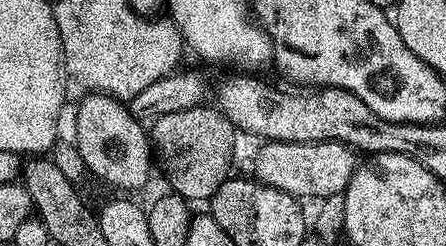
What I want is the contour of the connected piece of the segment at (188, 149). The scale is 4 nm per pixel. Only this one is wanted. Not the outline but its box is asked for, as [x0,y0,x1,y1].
[148,105,237,203]

